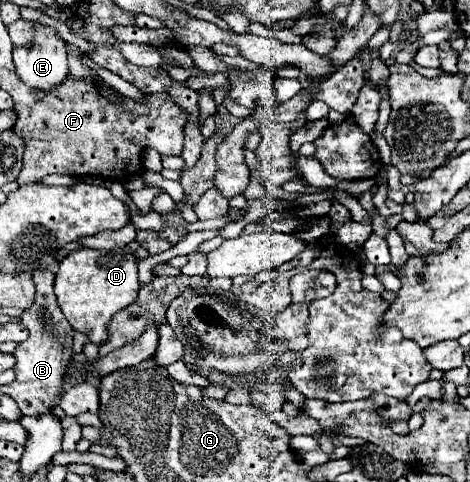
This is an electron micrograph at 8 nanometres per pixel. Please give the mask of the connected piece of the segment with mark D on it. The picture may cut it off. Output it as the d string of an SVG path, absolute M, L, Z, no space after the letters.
M81 248L71 252L59 262L55 274L55 296L65 318L73 326L89 336L93 344L101 344L107 338L107 324L119 310L133 304L139 292L137 260L123 248L117 250L93 250Z

